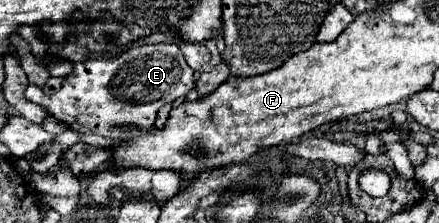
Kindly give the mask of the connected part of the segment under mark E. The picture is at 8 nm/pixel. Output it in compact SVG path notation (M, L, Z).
M142 45L112 59L80 61L54 95L44 95L36 85L28 85L24 97L40 103L56 119L82 119L82 127L92 127L96 135L108 135L112 127L134 123L152 129L158 109L194 87L194 71L188 67L178 45Z

